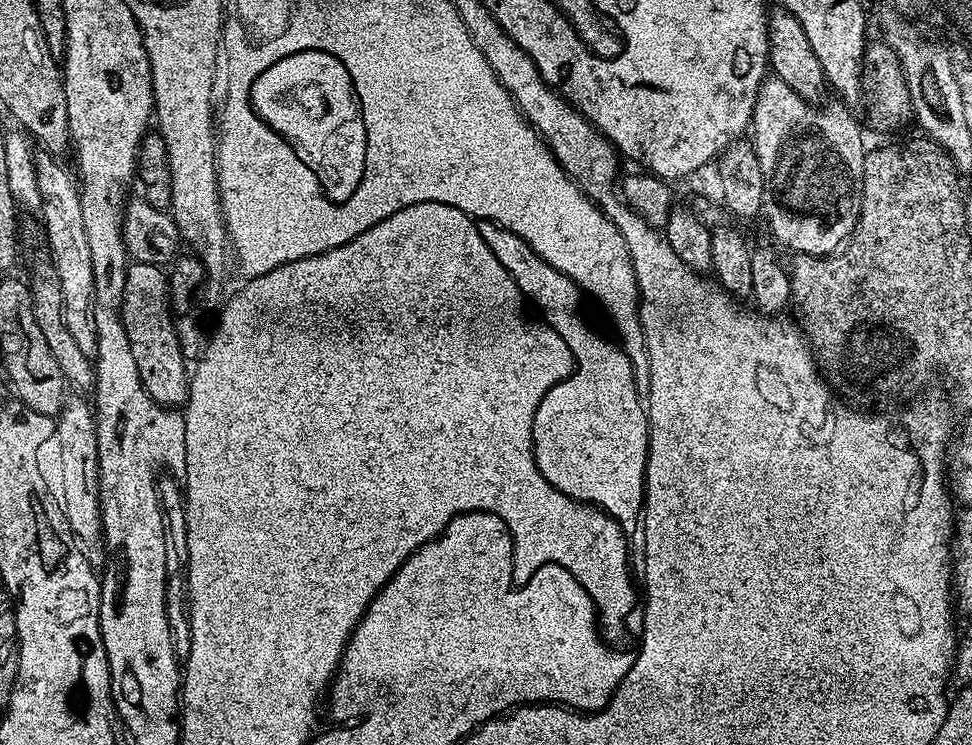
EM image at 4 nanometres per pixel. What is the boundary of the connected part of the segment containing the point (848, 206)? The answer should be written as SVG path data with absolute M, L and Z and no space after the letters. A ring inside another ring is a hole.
M775 78L765 79L761 84L756 105L760 107L760 112L752 112L750 125L751 131L756 131L754 149L760 159L767 191L784 211L773 214L772 230L786 247L792 248L793 253L831 256L851 240L852 232L860 221L866 155L864 136L847 107L819 108L819 103L804 100L793 88L786 86L786 82Z

